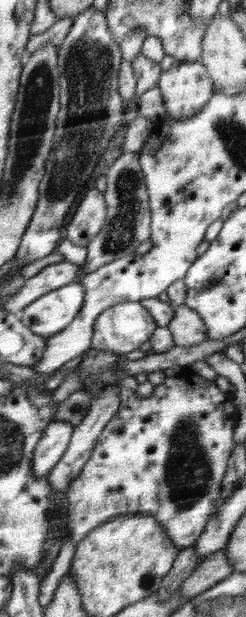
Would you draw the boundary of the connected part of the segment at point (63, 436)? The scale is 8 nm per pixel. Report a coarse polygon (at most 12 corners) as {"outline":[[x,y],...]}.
{"outline":[[53,421],[32,456],[37,477],[47,477],[71,444],[73,426]]}

